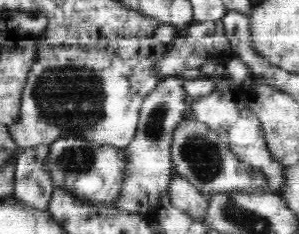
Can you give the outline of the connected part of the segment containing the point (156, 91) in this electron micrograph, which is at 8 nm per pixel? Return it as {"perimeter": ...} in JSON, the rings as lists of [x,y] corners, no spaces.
{"perimeter":[[[176,75],[162,76],[162,80],[145,96],[133,140],[126,146],[127,172],[115,205],[121,211],[147,214],[159,202],[159,196],[168,192],[174,165],[171,160],[171,141],[179,123],[189,112],[189,97],[185,91],[186,80]]]}

